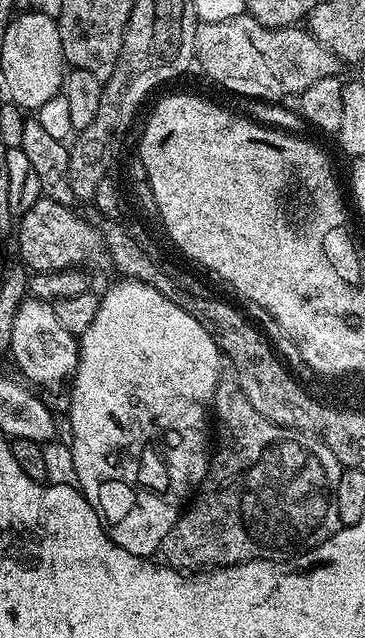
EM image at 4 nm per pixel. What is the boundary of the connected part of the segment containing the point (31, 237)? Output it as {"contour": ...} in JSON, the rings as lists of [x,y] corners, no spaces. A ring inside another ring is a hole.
{"contour":[[[37,198],[31,205],[28,206],[25,211],[21,213],[17,220],[17,230],[19,226],[19,256],[21,259],[23,259],[20,260],[22,267],[30,270],[32,273],[35,274],[38,274],[40,272],[60,272],[61,270],[65,270],[66,268],[78,269],[80,266],[83,266],[79,264],[93,263],[94,260],[98,258],[99,252],[101,256],[101,249],[104,247],[104,240],[102,238],[102,235],[100,235],[98,231],[94,232],[94,230],[91,229],[90,226],[87,225],[86,222],[83,221],[82,218],[74,212],[75,210],[76,209],[74,207],[65,204],[58,204],[57,202],[53,202],[52,200],[46,198]]]}

